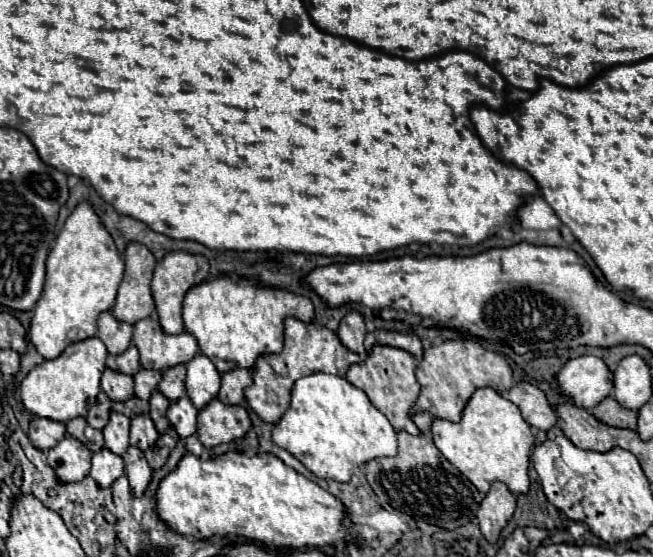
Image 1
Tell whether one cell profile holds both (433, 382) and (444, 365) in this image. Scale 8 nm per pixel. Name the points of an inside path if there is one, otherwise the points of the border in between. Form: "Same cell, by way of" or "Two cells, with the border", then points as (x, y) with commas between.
Same cell, by way of (443, 375)

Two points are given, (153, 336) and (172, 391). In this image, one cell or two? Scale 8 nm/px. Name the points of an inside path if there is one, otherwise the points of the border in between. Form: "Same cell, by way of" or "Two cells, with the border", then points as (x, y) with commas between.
Two cells, with the border (162, 373), (165, 370), (172, 368), (173, 366), (177, 366), (177, 364), (186, 365)

